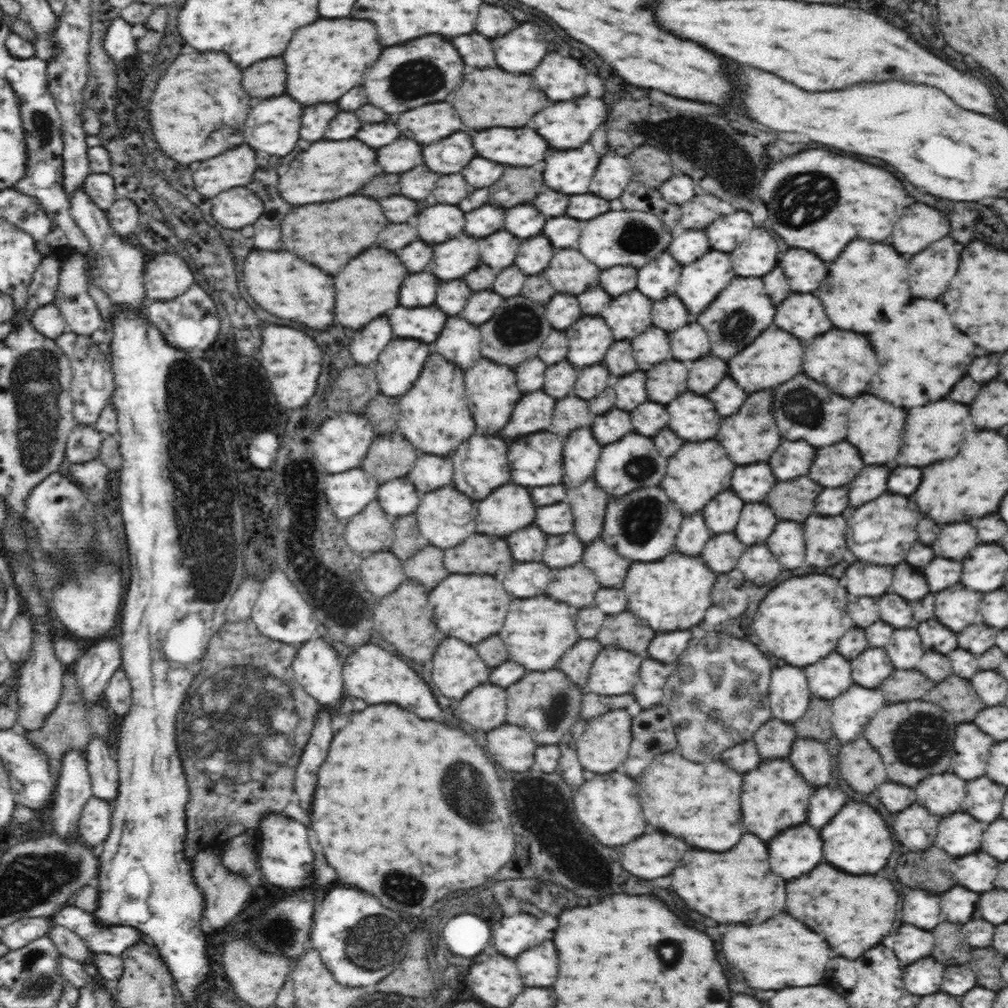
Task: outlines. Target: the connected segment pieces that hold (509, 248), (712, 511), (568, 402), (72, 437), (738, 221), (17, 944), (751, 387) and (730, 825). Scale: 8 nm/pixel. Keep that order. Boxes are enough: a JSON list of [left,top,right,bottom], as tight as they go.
[[480,230,520,268],[702,492,744,534],[552,396,596,436],[65,425,105,462],[706,212,754,252],[1,918,50,950],[730,326,804,392],[634,752,748,852]]

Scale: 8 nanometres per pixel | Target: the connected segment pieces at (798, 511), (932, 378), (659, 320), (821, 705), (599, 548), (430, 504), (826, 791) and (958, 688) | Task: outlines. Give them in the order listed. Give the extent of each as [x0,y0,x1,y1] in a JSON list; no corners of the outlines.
[[766,476,822,522],[868,300,978,408],[652,296,696,332],[792,699,833,741],[582,540,630,586],[416,488,476,550],[808,786,848,830],[926,676,986,722]]

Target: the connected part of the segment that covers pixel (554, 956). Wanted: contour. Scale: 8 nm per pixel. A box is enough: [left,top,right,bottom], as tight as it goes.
[516,940,558,988]

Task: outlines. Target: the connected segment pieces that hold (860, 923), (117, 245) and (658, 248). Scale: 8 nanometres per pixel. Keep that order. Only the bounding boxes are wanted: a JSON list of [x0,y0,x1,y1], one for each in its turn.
[[786,864,898,958],[71,186,148,310],[578,210,672,268]]

